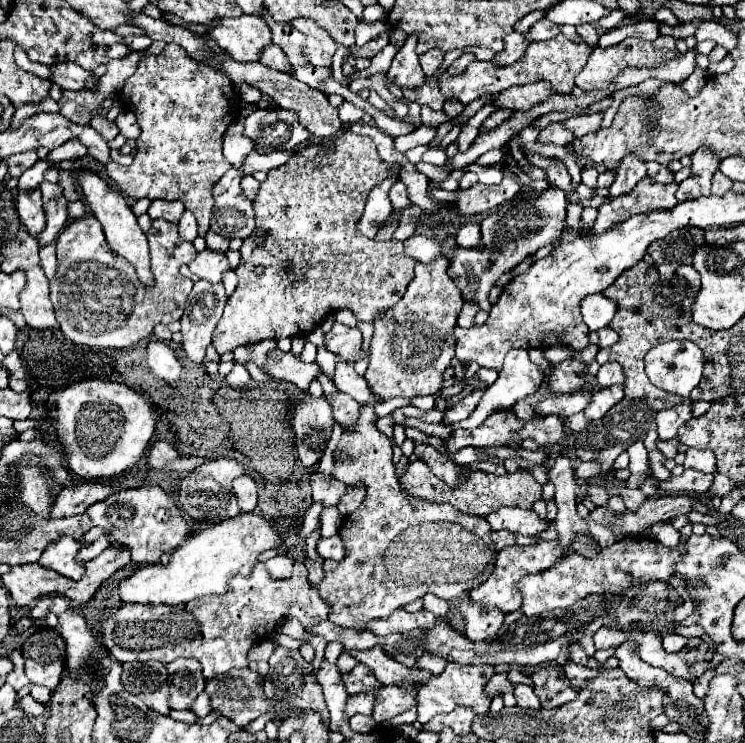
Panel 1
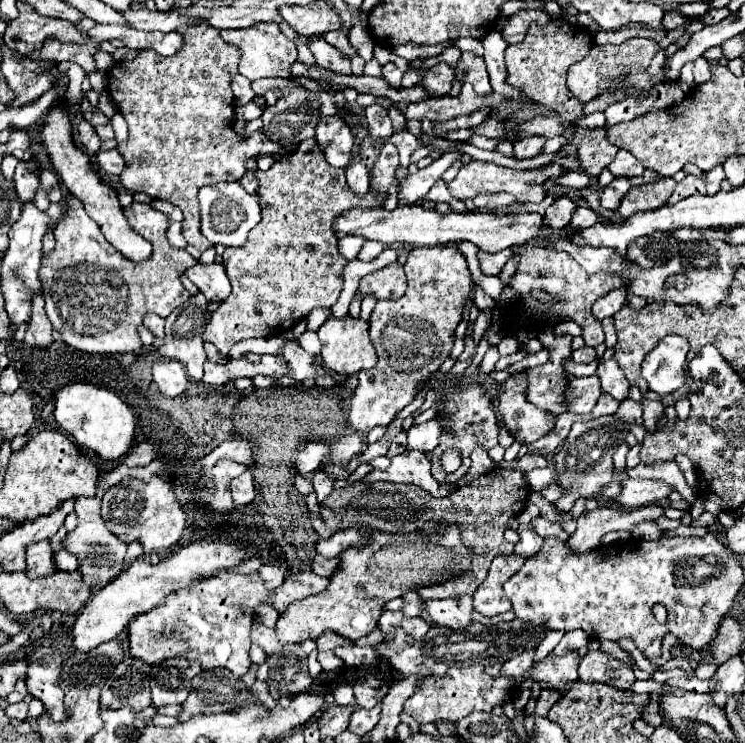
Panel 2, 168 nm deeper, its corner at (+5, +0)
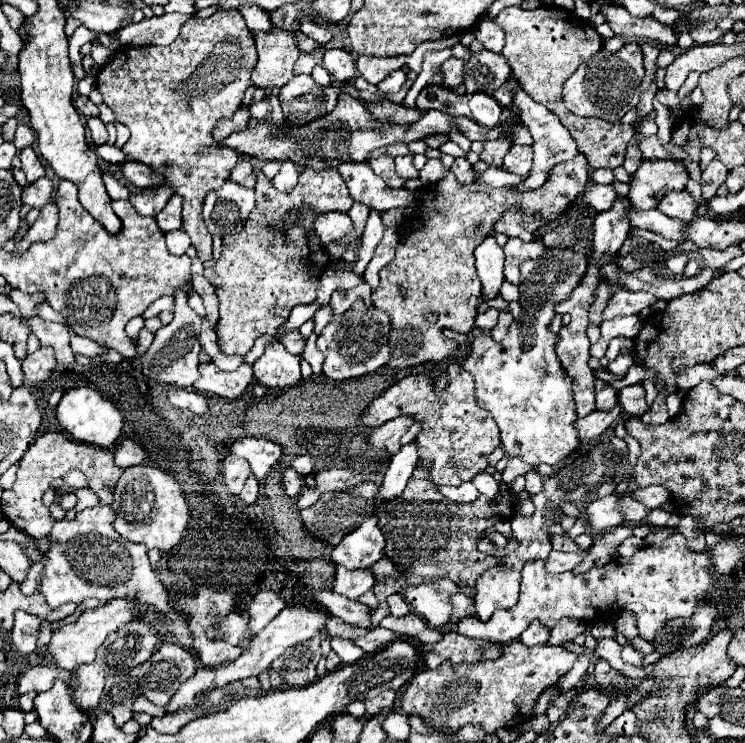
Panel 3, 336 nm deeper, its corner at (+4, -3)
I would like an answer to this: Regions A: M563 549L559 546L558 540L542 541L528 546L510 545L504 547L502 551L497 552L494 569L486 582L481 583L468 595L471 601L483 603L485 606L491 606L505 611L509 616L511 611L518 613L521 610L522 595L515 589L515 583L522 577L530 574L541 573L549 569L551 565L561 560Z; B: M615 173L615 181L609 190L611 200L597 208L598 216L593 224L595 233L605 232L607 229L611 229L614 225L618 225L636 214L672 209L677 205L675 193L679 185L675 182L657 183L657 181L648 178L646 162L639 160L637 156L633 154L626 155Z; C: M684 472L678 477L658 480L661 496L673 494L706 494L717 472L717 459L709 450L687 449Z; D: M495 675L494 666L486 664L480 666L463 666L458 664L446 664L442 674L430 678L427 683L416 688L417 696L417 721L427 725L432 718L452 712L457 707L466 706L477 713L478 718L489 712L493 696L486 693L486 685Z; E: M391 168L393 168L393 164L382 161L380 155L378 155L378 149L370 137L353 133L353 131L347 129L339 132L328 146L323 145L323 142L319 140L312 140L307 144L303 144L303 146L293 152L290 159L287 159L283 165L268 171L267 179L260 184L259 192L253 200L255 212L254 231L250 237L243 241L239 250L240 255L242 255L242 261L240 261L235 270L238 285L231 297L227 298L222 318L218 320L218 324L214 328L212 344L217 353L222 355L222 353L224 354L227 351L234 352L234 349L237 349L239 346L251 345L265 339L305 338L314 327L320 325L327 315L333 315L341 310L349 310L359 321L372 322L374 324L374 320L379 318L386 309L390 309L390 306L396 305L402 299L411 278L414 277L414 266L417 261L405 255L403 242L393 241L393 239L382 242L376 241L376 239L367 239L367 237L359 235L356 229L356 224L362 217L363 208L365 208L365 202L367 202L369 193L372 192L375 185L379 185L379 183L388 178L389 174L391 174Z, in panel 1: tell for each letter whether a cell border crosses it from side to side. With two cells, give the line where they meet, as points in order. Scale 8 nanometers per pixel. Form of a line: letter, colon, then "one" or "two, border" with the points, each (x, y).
A: one
B: two, border (647, 176), (644, 176), (628, 192), (619, 194), (611, 199)
C: two, border (685, 468), (695, 468), (702, 472), (713, 474)
D: one
E: one

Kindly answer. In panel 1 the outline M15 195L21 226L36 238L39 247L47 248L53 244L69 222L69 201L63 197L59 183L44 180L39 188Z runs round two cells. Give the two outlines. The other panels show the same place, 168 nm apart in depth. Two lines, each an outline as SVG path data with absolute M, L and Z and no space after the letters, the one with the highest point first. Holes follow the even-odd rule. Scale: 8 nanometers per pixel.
M43 181L39 188L42 193L43 211L45 213L45 229L36 236L38 246L47 248L57 240L58 234L63 231L68 219L67 204L63 197L59 183Z
M40 188L15 193L16 209L20 223L26 231L36 238L45 229L45 213Z

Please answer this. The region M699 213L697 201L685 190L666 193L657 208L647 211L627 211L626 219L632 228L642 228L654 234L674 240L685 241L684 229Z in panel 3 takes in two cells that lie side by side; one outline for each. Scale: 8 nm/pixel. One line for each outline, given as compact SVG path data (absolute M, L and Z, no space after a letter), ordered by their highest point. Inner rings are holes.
M686 189L666 193L664 198L658 202L657 209L670 218L686 221L686 223L694 221L699 213L697 201Z
M651 208L647 211L627 211L626 219L629 220L632 228L649 230L678 243L685 241L686 221L670 218L666 214L662 214L657 208Z

